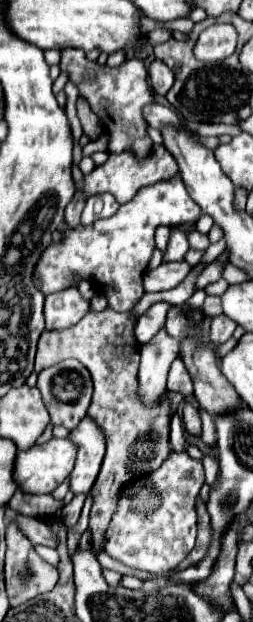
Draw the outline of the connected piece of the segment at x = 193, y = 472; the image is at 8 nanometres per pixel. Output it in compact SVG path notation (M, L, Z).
M172 452L170 458L152 474L136 480L130 488L134 490L134 494L126 494L126 502L118 504L118 512L112 518L112 524L106 532L106 552L126 564L126 566L134 566L140 570L148 570L154 574L168 574L174 566L178 566L194 548L194 540L196 540L196 496L200 492L204 484L204 468L202 462L190 458L188 454L176 454Z

